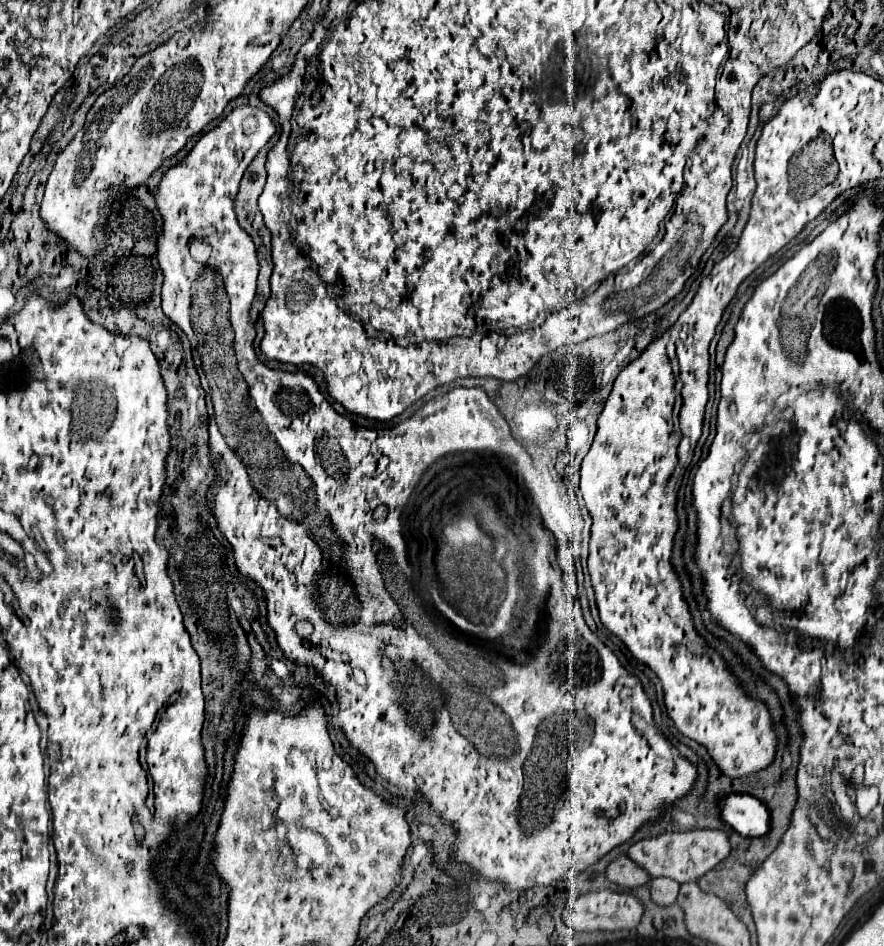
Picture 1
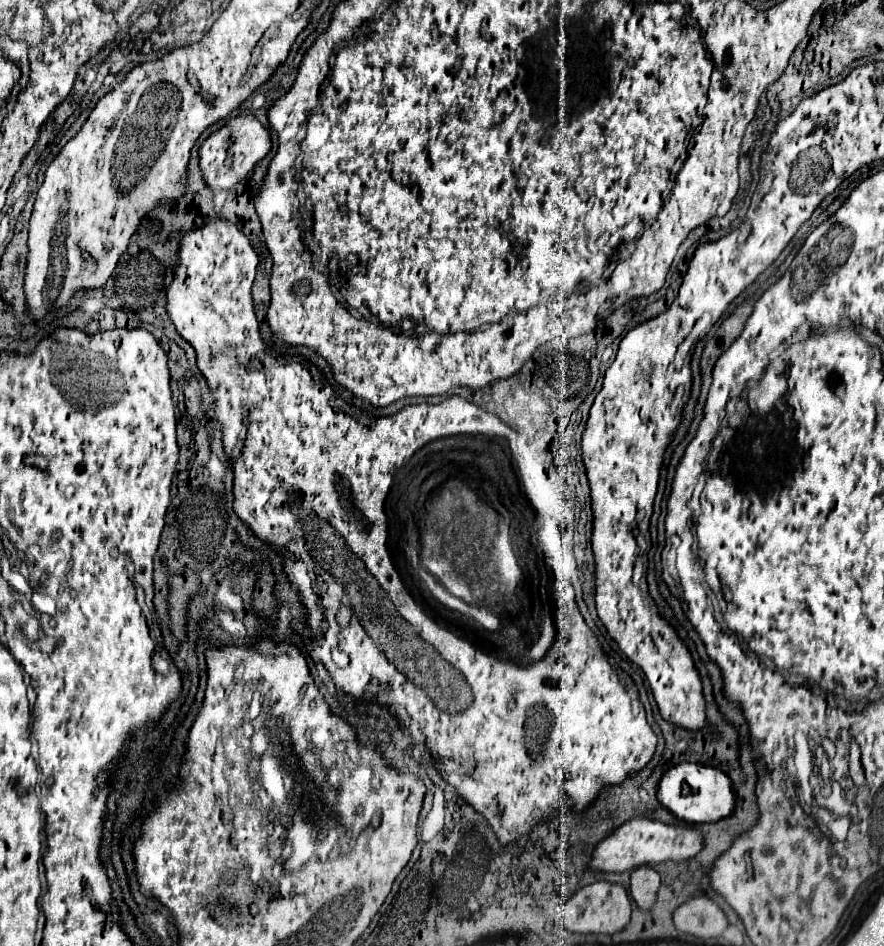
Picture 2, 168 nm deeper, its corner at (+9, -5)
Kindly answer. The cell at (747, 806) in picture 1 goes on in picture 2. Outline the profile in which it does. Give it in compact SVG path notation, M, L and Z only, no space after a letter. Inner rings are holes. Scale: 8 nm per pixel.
M695 763L677 765L665 773L665 777L659 785L659 801L675 817L679 817L687 823L715 823L715 821L731 817L737 807L737 795L733 791L731 779L719 769L695 765ZM683 787L689 787L687 795L683 795Z

